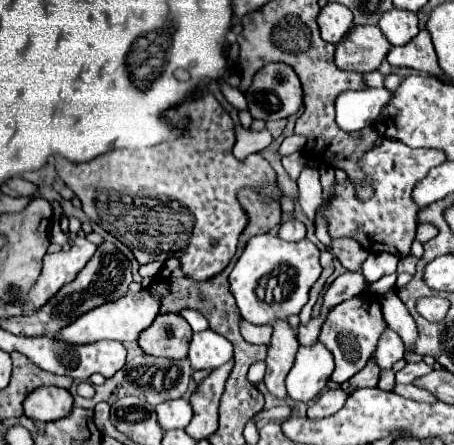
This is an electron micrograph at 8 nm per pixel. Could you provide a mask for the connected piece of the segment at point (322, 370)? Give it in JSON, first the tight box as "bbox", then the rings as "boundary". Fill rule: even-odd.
{"bbox":[286,342,334,402],"boundary":[[[322,342],[312,346],[300,346],[296,362],[286,378],[288,396],[298,402],[314,400],[328,384],[334,370],[334,356]]]}

